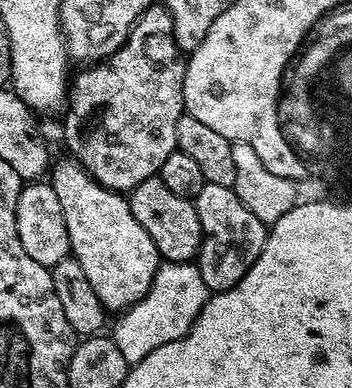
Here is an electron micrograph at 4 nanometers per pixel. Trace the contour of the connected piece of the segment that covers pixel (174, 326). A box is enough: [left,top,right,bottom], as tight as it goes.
[112,261,211,364]

